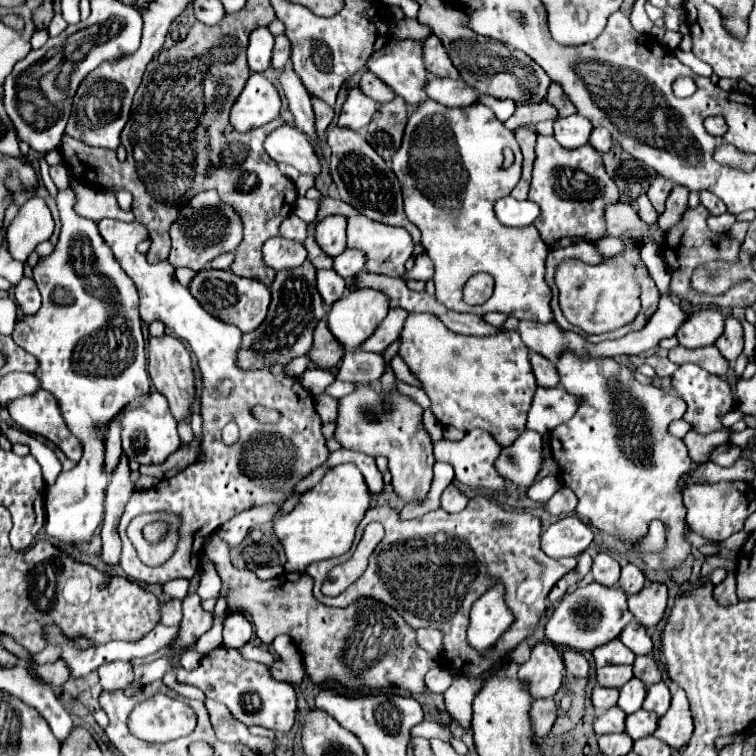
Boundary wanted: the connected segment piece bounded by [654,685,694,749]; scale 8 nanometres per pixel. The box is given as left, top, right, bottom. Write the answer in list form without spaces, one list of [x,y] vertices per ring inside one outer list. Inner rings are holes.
[[[672,685],[672,703],[666,715],[658,719],[658,729],[654,731],[654,737],[660,741],[666,741],[672,749],[680,749],[690,741],[694,723],[692,713],[688,707],[688,697],[680,687]]]

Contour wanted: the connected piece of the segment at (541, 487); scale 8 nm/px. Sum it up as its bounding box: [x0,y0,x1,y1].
[528,475,562,505]

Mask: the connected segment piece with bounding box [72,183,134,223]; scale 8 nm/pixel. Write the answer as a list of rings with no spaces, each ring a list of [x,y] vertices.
[[[72,183],[72,191],[76,193],[76,213],[82,217],[100,221],[103,218],[122,219],[122,221],[132,221],[134,215],[132,213],[124,213],[118,203],[116,197],[112,193],[106,191],[92,191],[88,187],[84,187],[82,183]]]

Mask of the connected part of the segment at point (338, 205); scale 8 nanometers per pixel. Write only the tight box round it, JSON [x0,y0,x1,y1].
[316,197,356,221]

